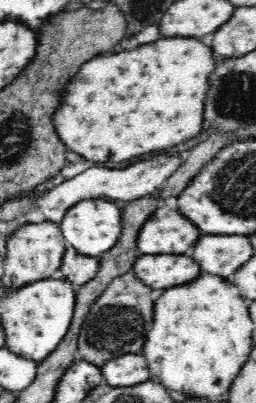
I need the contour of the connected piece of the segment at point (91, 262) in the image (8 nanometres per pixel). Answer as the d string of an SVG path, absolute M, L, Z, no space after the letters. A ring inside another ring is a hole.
M67 245L58 276L73 282L77 291L82 285L91 281L99 273L99 269L101 269L99 256L81 254L73 246Z

